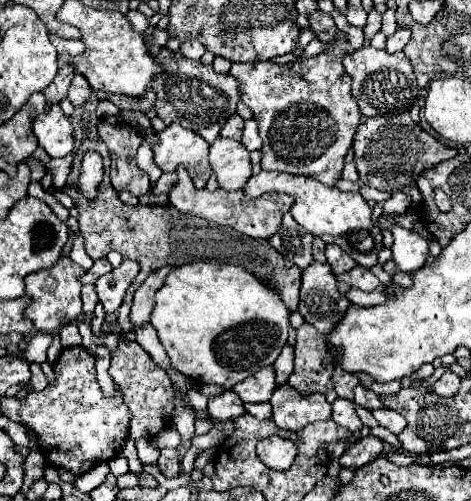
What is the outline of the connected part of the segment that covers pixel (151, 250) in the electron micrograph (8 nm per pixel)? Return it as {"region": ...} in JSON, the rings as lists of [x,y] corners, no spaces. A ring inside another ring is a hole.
{"region":[[[87,139],[77,155],[73,157],[71,173],[65,185],[65,193],[73,199],[77,211],[79,211],[79,229],[85,237],[85,249],[91,259],[103,259],[107,257],[109,251],[119,251],[125,259],[135,259],[141,265],[141,271],[133,279],[119,311],[117,311],[117,325],[123,329],[119,339],[127,339],[127,333],[133,331],[133,323],[129,319],[131,313],[131,303],[133,303],[133,293],[135,289],[145,281],[147,275],[157,271],[159,267],[165,265],[185,265],[193,261],[219,261],[219,263],[233,263],[245,267],[251,275],[259,277],[267,287],[275,289],[283,303],[287,305],[289,311],[297,311],[299,305],[299,289],[301,289],[301,269],[295,267],[289,259],[279,255],[267,241],[259,241],[253,237],[245,237],[229,227],[219,227],[219,225],[209,225],[203,219],[191,217],[191,215],[181,215],[175,207],[171,205],[157,205],[157,207],[131,207],[121,203],[117,191],[111,187],[109,181],[109,153],[103,141],[93,141]],[[87,151],[97,151],[103,157],[103,181],[97,187],[97,197],[87,199],[79,191],[79,171],[81,171],[81,161]]]}

